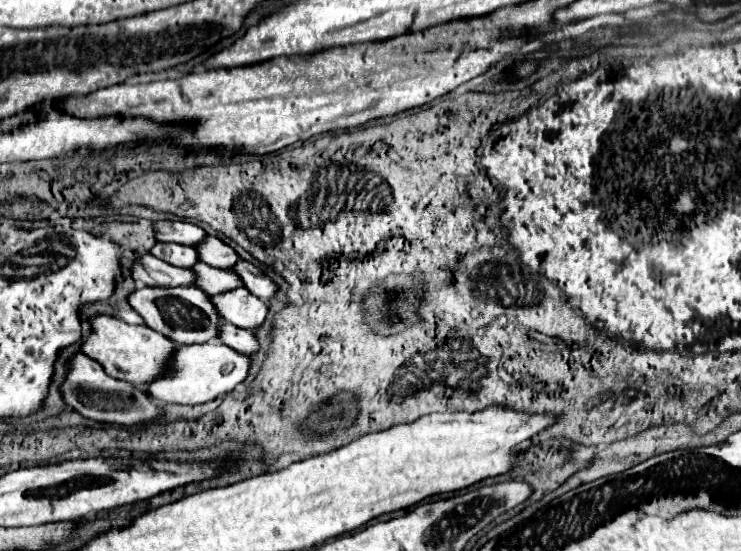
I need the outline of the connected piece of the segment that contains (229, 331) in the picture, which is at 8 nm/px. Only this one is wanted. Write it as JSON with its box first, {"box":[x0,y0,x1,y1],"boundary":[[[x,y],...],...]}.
{"box":[218,321,258,355],"boundary":[[[228,321],[220,323],[218,327],[218,341],[228,345],[230,349],[242,353],[242,355],[250,355],[254,351],[258,351],[258,341],[254,337],[252,331],[244,331]]]}

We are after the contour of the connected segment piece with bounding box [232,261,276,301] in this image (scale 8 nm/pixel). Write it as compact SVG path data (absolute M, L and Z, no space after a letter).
M238 261L238 265L232 265L232 271L238 273L244 287L260 301L268 301L276 293L276 285L272 285L272 281L256 265L248 261Z

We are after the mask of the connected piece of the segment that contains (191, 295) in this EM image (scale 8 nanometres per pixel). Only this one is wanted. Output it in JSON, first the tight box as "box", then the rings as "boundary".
{"box":[128,287,220,345],"boundary":[[[142,287],[128,295],[128,303],[150,329],[162,333],[176,345],[216,341],[216,325],[220,315],[216,315],[216,309],[212,309],[208,295],[196,287]]]}

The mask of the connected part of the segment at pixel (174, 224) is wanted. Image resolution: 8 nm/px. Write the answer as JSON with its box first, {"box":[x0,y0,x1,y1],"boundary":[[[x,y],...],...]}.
{"box":[154,221,204,245],"boundary":[[[154,221],[154,237],[156,241],[172,241],[180,245],[196,245],[196,241],[204,239],[204,229],[188,221]]]}

